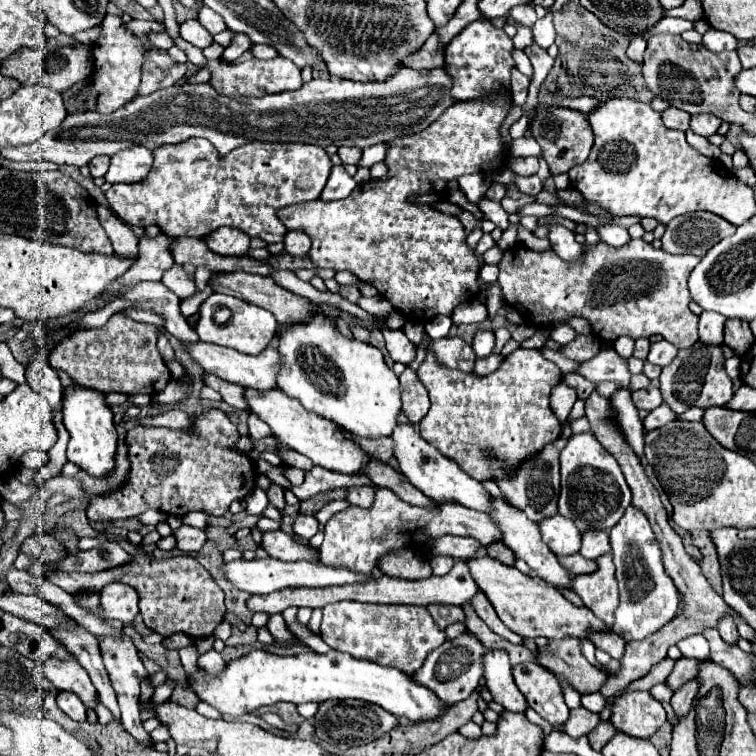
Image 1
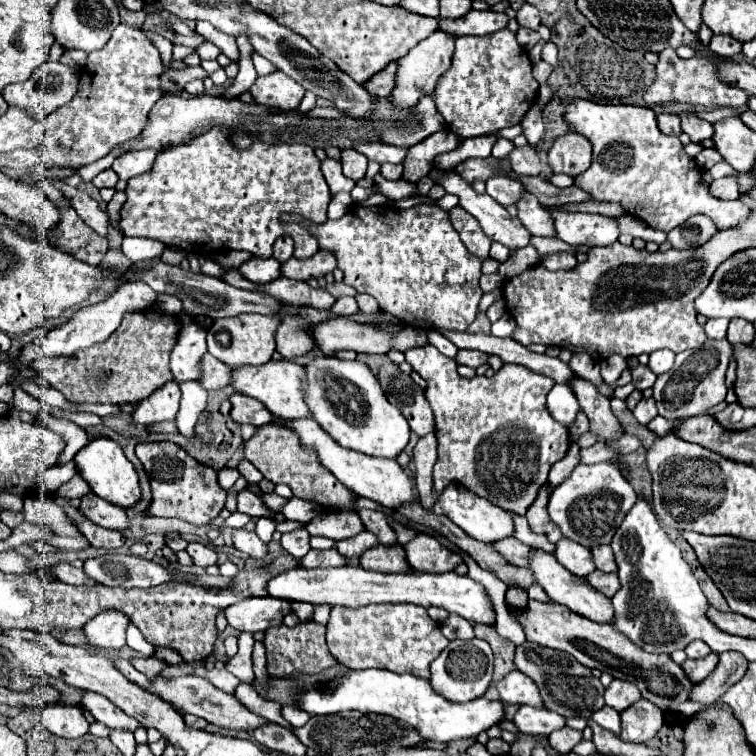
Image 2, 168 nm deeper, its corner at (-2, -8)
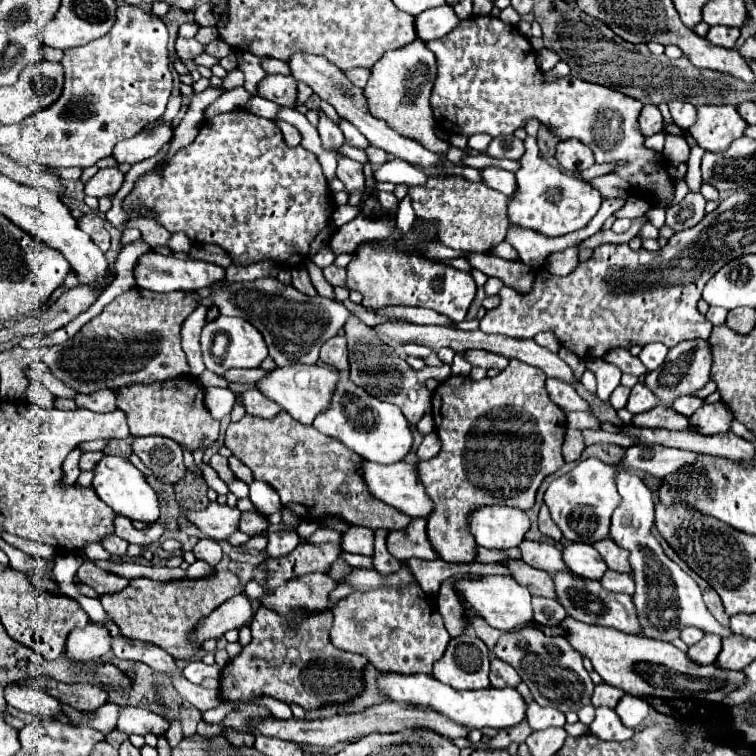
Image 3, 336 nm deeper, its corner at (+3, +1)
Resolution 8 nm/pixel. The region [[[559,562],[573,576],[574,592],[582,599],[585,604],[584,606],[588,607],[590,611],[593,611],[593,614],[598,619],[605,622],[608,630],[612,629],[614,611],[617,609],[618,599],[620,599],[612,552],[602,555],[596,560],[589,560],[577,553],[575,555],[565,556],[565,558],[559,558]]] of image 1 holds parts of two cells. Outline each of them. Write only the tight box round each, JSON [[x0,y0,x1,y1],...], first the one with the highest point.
[[573,552,620,630],[559,553,598,576]]

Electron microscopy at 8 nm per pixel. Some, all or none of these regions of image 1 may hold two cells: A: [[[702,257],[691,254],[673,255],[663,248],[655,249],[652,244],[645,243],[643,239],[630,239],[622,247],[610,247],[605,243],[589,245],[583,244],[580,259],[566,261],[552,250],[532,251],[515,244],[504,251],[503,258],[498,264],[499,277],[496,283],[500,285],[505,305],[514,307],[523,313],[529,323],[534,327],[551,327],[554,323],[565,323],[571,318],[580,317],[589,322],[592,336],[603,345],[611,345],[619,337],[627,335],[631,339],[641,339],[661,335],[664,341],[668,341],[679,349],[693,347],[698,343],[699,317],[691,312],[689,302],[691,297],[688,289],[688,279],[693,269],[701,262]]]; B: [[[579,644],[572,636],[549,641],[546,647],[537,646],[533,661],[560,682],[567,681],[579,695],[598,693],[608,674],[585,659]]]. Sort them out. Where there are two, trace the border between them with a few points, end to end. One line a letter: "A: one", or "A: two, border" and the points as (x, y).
A: one
B: one

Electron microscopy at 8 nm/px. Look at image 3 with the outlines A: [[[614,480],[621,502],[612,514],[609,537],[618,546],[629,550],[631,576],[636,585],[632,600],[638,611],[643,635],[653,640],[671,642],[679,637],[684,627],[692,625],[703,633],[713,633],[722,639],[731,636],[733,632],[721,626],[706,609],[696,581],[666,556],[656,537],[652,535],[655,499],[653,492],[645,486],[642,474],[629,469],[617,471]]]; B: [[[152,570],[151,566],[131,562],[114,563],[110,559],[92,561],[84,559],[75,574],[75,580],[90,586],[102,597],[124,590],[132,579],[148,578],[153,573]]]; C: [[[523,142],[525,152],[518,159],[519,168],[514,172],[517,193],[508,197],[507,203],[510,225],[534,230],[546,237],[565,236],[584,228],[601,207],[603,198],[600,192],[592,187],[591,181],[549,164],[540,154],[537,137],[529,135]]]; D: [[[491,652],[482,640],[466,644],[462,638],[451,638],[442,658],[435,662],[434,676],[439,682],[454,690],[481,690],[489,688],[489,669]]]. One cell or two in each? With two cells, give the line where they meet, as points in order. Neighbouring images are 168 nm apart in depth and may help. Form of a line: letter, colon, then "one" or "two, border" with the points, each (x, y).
A: one
B: two, border (91, 561), (103, 569), (131, 580)
C: one
D: one

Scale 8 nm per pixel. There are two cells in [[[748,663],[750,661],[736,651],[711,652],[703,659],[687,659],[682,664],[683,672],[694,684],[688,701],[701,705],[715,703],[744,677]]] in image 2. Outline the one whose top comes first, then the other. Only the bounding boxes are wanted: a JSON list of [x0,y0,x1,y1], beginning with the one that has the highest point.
[[688,651,750,705],[682,652,718,684]]

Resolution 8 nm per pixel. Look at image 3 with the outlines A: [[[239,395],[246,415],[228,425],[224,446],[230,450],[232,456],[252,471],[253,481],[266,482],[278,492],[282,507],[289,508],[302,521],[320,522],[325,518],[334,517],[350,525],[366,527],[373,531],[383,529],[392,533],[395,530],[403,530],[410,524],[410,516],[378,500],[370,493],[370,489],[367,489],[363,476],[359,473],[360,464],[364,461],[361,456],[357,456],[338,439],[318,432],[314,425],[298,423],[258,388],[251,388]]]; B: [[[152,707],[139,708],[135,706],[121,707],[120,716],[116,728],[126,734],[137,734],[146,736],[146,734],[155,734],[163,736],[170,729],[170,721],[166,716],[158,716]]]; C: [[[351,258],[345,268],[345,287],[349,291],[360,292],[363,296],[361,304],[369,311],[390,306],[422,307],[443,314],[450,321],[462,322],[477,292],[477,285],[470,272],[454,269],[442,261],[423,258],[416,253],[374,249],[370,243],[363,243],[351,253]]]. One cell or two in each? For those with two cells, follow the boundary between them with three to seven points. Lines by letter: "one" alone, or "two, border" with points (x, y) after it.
A: two, border (283, 411), (268, 418), (246, 414)
B: one
C: one

